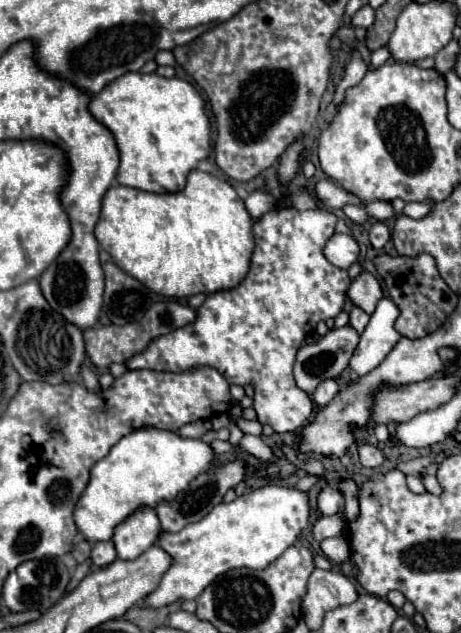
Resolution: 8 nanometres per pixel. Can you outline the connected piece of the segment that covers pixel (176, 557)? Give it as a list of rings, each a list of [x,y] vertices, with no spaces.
[[[265,485],[243,497],[237,497],[231,503],[219,503],[201,521],[183,527],[179,533],[165,533],[159,537],[159,545],[173,557],[173,565],[163,575],[159,587],[145,599],[145,605],[163,607],[177,599],[197,599],[199,593],[209,583],[215,581],[215,577],[223,575],[229,569],[237,569],[237,567],[265,569],[265,567],[269,567],[269,563],[273,563],[277,557],[281,557],[283,551],[297,541],[301,531],[309,525],[309,517],[311,517],[309,495],[305,491],[283,487],[283,485]]]

